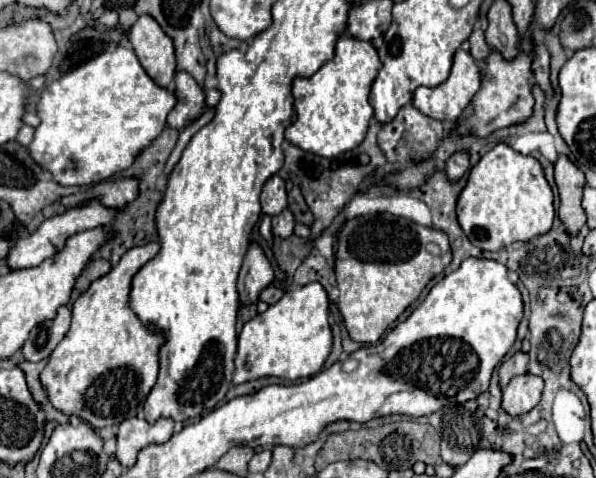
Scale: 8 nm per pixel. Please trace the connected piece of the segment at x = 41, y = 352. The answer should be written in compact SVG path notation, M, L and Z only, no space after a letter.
M59 307L55 319L41 323L39 327L35 327L29 333L29 337L21 349L23 359L31 361L31 363L39 363L39 361L47 359L53 353L53 349L61 343L61 339L65 337L65 333L69 329L69 321L71 321L71 309Z

